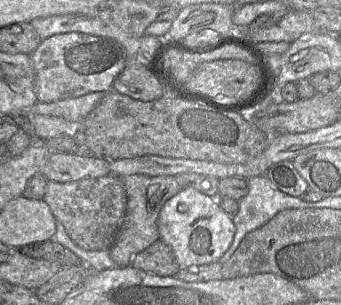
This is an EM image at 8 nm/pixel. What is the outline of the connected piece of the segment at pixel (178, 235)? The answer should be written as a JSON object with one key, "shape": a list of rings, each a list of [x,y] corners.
{"shape":[[[182,187],[167,200],[158,216],[159,239],[173,251],[180,269],[217,262],[230,248],[236,232],[232,218],[221,208],[218,199],[208,196],[192,187]]]}

